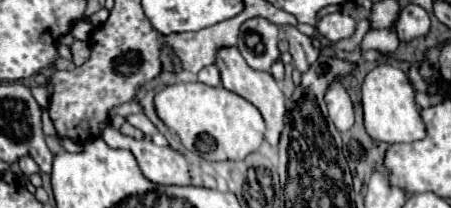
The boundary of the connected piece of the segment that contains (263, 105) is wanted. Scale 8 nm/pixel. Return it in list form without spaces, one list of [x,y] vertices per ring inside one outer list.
[[[237,47],[217,49],[215,65],[217,65],[219,73],[221,73],[221,83],[223,83],[223,87],[229,89],[229,91],[235,91],[235,93],[241,95],[241,97],[245,97],[249,103],[253,103],[253,105],[261,111],[261,115],[263,115],[263,119],[265,119],[265,123],[267,123],[265,141],[267,141],[269,145],[277,145],[277,143],[279,143],[279,137],[281,137],[283,119],[285,119],[285,111],[287,111],[287,109],[285,109],[285,95],[283,95],[279,83],[273,79],[273,75],[267,73],[267,71],[251,69],[251,67],[247,65],[247,61],[241,57],[241,53],[239,53]]]

